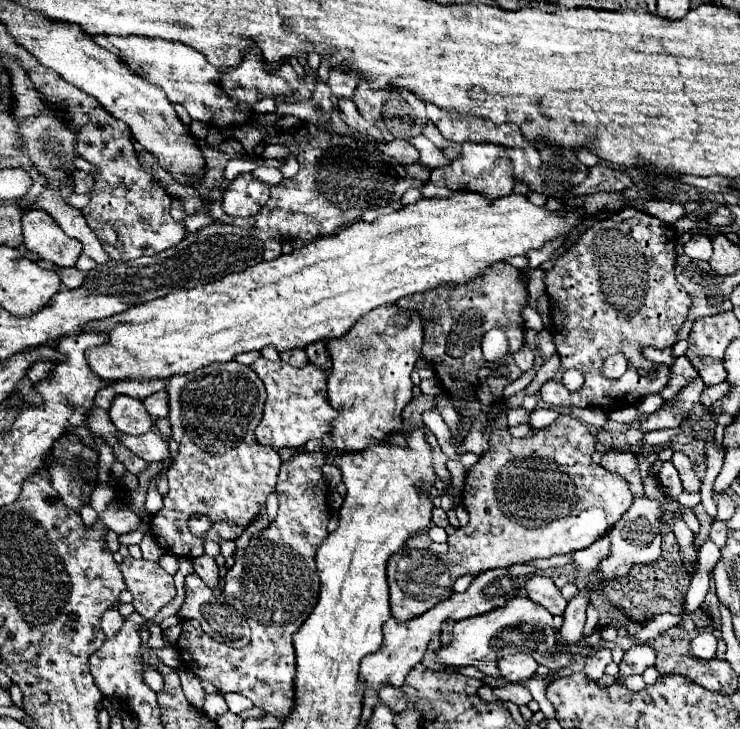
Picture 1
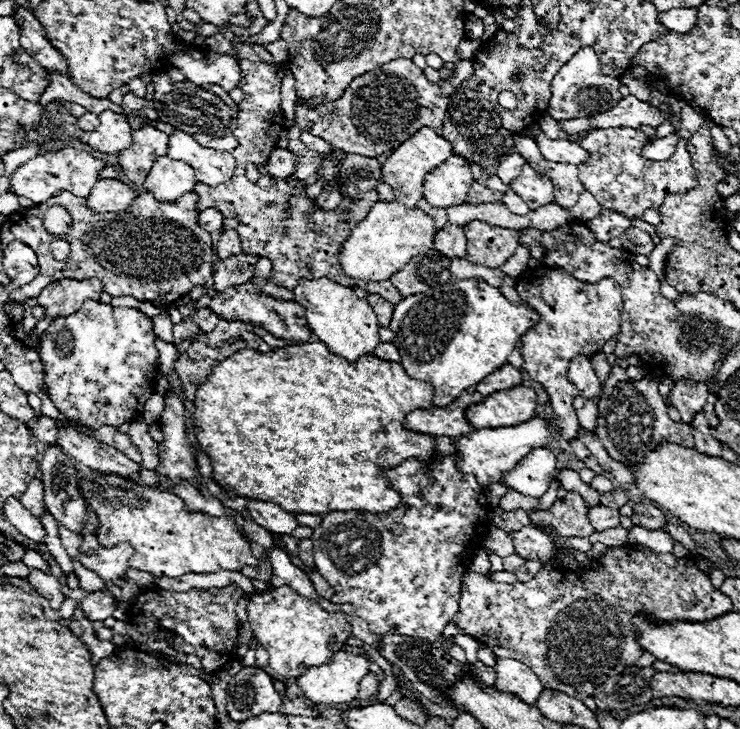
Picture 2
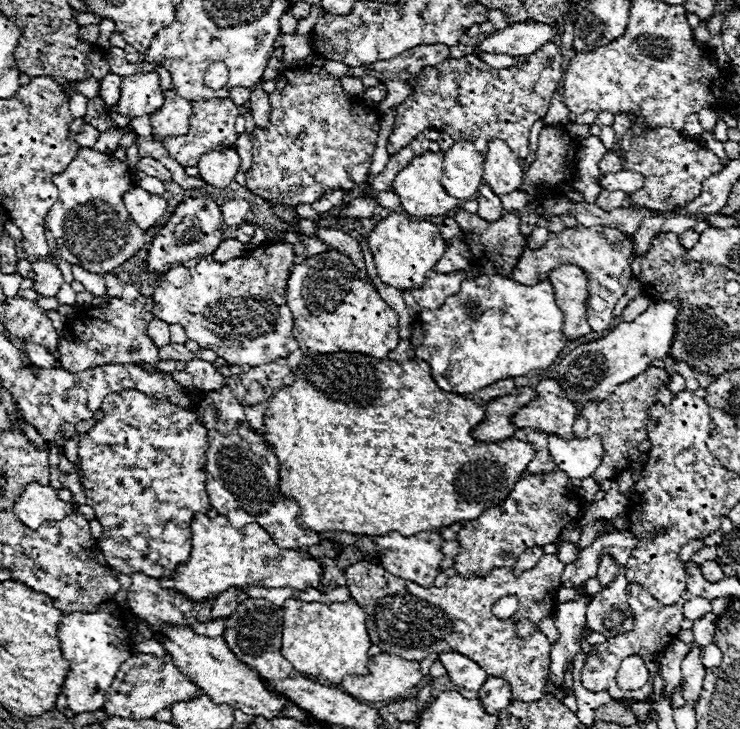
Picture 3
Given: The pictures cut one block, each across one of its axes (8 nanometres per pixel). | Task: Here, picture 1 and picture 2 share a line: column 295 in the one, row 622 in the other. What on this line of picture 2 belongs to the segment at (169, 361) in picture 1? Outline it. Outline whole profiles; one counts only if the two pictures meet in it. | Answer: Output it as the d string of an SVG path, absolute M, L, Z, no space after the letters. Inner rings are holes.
M288 586L272 588L268 594L256 594L250 598L246 610L254 638L266 648L272 670L284 678L300 678L308 668L326 664L352 636L350 624L342 612L326 612L316 600L300 596Z

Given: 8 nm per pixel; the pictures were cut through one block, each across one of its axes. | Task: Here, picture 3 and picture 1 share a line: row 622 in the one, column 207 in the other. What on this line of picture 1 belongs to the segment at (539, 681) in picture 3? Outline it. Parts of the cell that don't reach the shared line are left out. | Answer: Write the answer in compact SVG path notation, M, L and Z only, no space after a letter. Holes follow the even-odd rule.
M224 362L204 366L184 376L172 376L172 380L168 380L168 396L168 418L172 424L172 438L178 442L178 454L168 468L170 490L168 496L164 496L164 508L152 516L150 532L160 546L164 542L164 550L168 554L174 554L178 558L196 558L202 556L202 540L188 530L188 520L196 512L200 512L212 522L212 528L206 532L208 540L236 540L260 514L260 508L266 504L266 498L274 492L282 462L274 448L260 446L254 438L254 430L262 420L266 390L262 380L250 366L238 362Z

